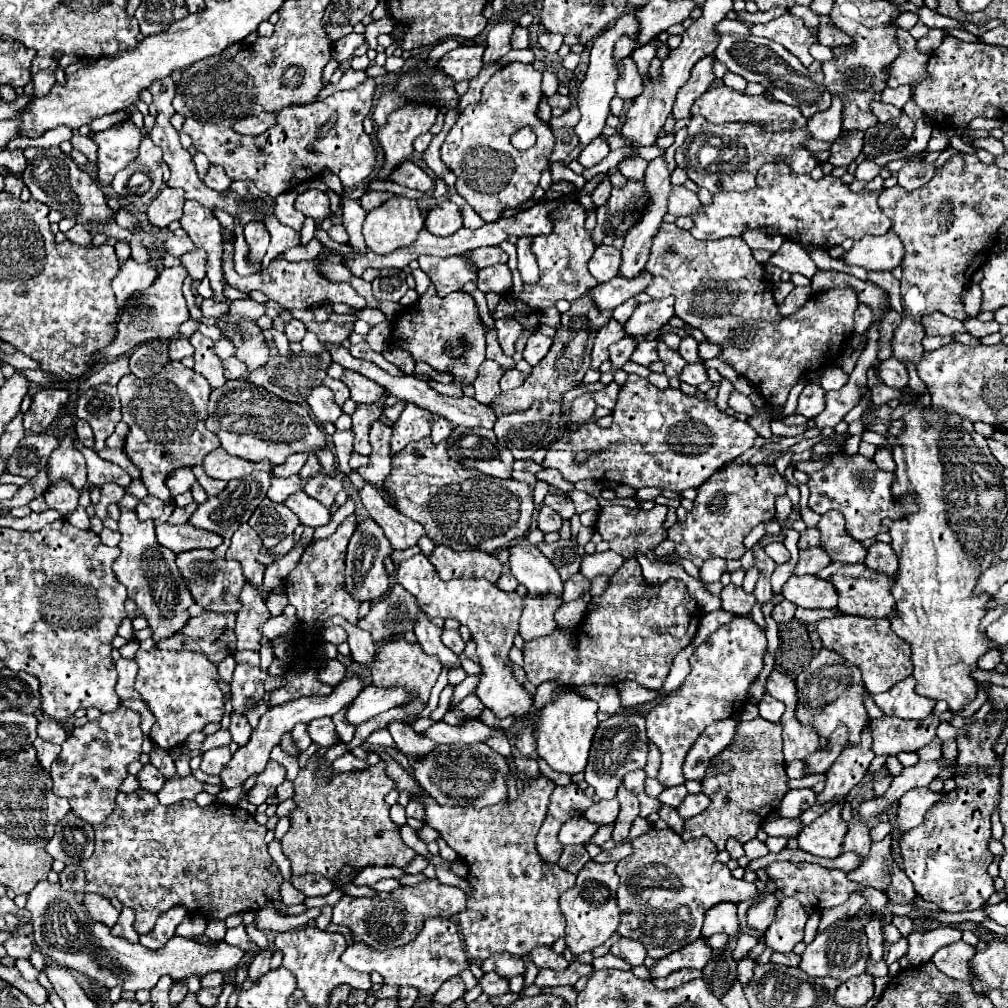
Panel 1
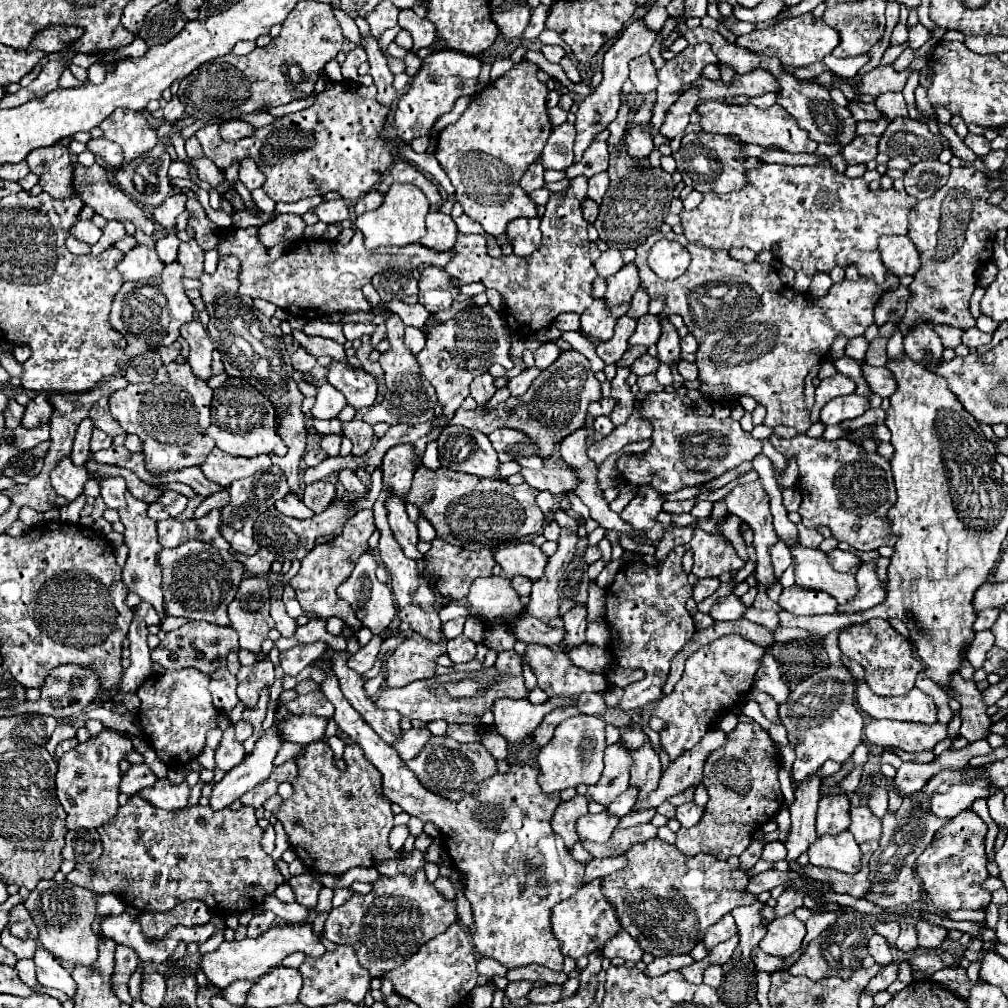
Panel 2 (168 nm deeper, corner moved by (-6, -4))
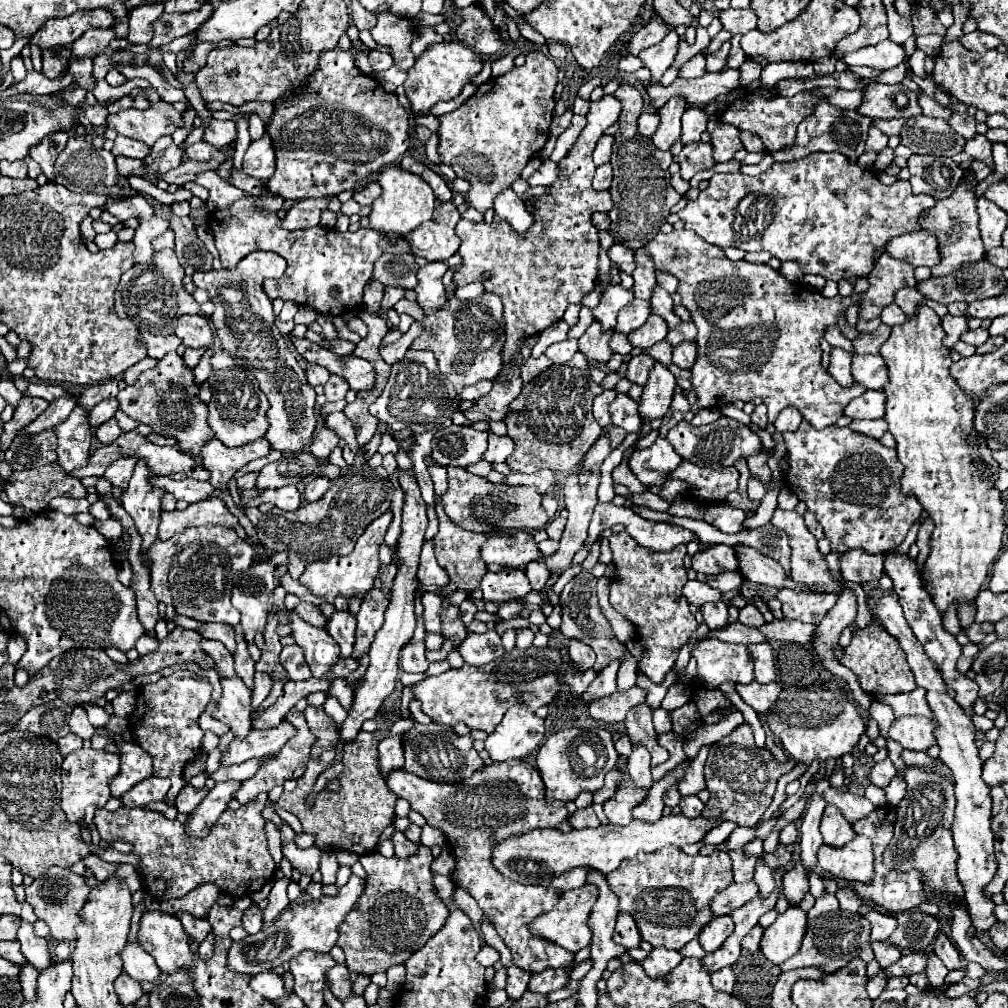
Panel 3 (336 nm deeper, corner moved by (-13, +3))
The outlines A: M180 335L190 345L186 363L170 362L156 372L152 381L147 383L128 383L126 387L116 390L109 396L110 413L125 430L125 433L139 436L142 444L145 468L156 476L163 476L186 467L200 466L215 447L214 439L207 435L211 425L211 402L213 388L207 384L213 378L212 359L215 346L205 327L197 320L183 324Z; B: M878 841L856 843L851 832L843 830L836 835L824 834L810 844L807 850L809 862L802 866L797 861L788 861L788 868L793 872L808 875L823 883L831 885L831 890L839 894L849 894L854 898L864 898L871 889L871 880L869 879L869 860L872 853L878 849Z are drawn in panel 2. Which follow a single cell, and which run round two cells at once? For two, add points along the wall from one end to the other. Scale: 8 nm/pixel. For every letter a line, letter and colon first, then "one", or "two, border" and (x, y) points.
A: two, border (187, 360), (193, 373), (206, 381)
B: two, border (860, 844), (858, 846), (860, 864), (854, 873), (846, 873), (837, 869), (808, 863)

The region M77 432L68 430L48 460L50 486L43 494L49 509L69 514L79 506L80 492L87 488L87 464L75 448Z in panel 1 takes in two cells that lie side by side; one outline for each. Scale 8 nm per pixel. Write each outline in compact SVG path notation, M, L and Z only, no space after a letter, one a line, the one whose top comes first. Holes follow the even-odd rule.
M68 430L59 440L48 460L49 482L56 483L60 479L68 479L77 490L87 488L87 464L81 451L75 448L77 432Z
M60 479L56 483L50 483L43 496L49 509L65 515L76 510L76 507L79 506L80 492L68 479Z

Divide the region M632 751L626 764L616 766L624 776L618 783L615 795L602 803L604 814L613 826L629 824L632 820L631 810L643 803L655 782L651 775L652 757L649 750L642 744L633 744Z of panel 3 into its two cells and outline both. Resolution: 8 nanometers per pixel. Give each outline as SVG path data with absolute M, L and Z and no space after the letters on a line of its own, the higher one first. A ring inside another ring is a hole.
M633 744L633 752L627 758L626 770L629 776L639 787L652 787L654 780L651 775L651 761L652 757L649 750L642 744Z
M626 764L616 766L617 771L624 775L618 783L615 795L602 803L604 814L613 826L625 826L632 820L631 810L637 804L643 803L648 795L649 788L639 787L631 780Z

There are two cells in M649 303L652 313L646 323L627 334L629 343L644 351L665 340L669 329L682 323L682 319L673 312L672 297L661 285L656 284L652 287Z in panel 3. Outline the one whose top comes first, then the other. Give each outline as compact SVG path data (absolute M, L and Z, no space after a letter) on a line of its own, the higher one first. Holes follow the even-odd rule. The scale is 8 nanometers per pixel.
M656 284L652 287L652 296L649 303L653 314L662 317L670 328L682 323L682 319L673 312L674 303L672 297L661 285Z
M652 312L643 326L634 328L627 334L627 339L633 347L646 351L656 343L665 340L669 329L665 320Z

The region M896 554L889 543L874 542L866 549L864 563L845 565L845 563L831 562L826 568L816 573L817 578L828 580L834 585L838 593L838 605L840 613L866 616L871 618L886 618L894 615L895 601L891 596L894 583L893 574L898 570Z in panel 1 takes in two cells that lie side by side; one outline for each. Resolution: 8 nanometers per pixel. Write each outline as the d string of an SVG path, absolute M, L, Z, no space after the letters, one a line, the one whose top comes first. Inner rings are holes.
M874 542L866 549L864 565L867 569L874 570L875 573L893 577L898 570L899 563L889 543Z
M831 562L826 568L815 575L817 578L828 580L834 585L838 593L838 605L840 613L866 616L871 618L886 618L894 615L895 601L891 596L894 578L887 574L875 573L874 570L866 568L864 563L845 565L845 563Z

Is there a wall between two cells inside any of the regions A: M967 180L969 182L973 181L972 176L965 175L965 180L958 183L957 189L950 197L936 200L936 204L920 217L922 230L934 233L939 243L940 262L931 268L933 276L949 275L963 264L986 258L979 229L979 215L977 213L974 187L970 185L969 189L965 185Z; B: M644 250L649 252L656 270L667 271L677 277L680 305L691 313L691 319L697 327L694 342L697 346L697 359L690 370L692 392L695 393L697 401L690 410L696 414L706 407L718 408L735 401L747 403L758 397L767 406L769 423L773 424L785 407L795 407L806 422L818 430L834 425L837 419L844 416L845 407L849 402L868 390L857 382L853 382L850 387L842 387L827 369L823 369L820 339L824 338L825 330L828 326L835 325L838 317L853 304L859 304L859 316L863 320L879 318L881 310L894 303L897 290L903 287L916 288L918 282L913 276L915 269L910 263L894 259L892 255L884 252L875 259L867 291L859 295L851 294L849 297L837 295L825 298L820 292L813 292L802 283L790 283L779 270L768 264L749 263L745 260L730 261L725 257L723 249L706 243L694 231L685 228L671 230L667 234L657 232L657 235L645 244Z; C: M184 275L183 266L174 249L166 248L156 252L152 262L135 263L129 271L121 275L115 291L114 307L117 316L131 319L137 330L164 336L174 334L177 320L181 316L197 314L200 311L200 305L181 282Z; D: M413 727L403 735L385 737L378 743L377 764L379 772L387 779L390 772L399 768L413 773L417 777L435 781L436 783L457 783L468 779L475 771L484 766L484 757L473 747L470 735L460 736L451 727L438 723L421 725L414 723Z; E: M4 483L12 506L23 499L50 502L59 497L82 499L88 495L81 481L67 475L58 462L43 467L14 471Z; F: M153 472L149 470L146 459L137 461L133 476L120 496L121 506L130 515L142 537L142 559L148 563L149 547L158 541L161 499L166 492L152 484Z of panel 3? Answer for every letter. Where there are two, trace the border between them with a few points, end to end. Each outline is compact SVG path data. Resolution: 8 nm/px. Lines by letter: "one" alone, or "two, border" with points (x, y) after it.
A: one
B: one
C: one
D: two, border (401, 735), (403, 751), (404, 767)
E: one
F: one

